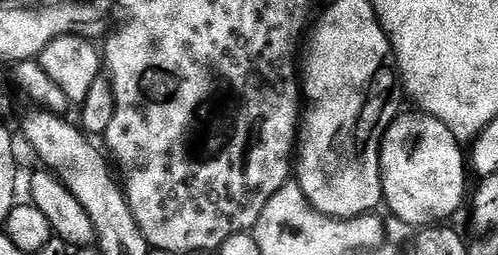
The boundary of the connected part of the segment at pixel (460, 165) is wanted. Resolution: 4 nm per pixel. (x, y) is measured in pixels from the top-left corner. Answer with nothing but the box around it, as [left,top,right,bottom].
[381,110,467,226]

